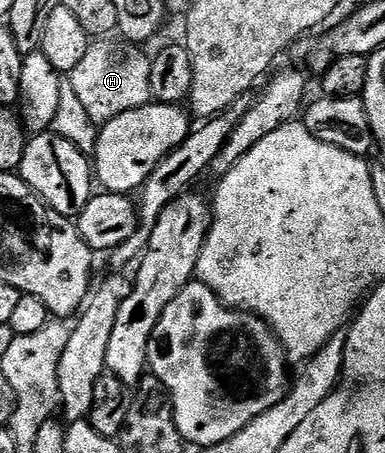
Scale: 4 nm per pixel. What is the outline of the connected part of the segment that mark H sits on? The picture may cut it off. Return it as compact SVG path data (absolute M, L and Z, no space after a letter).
M95 42L92 43L91 47L87 49L87 53L85 54L85 58L81 58L81 63L77 65L76 68L69 74L69 83L73 86L73 90L77 94L77 99L85 105L85 110L89 113L89 118L95 123L96 126L102 126L110 122L113 118L117 118L117 114L125 114L125 110L137 110L141 106L145 106L146 104L152 103L151 91L149 90L149 70L151 69L151 61L145 55L142 56L142 51L139 50L131 50L135 52L126 52L123 48L114 48L111 45L111 42Z

